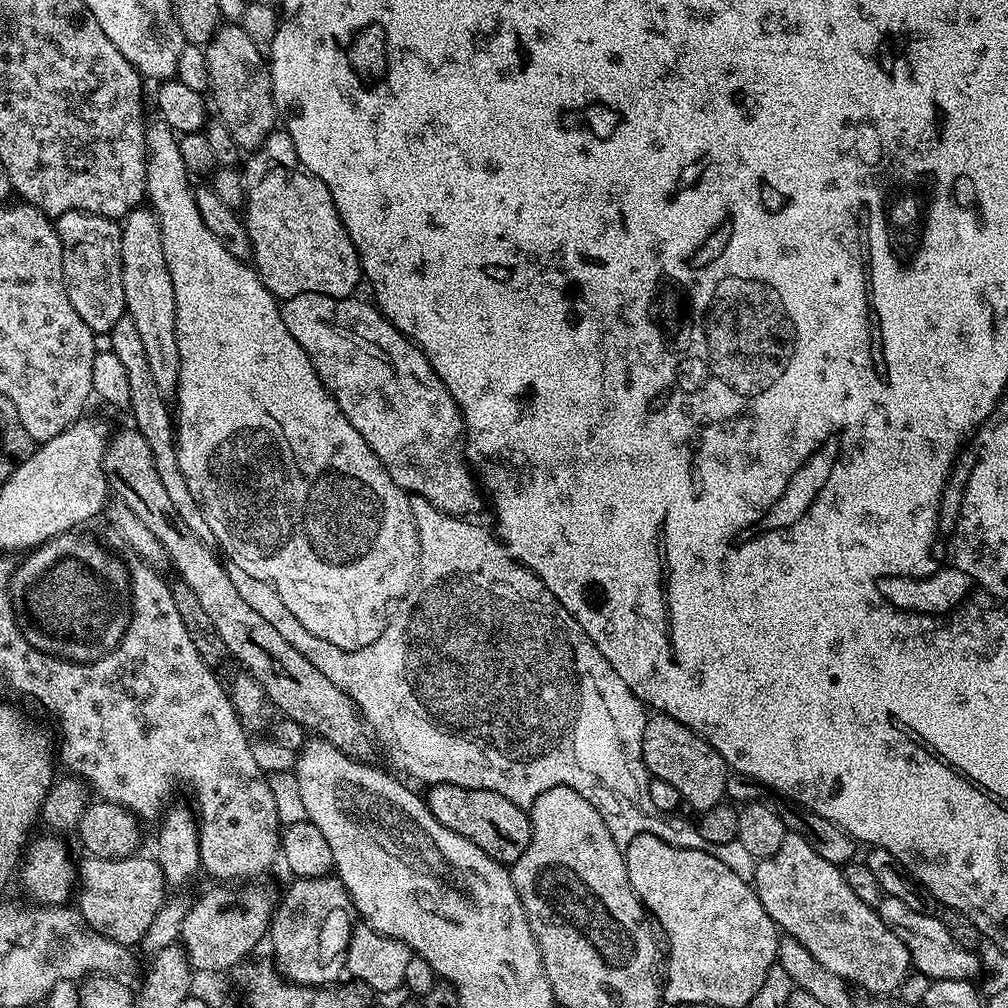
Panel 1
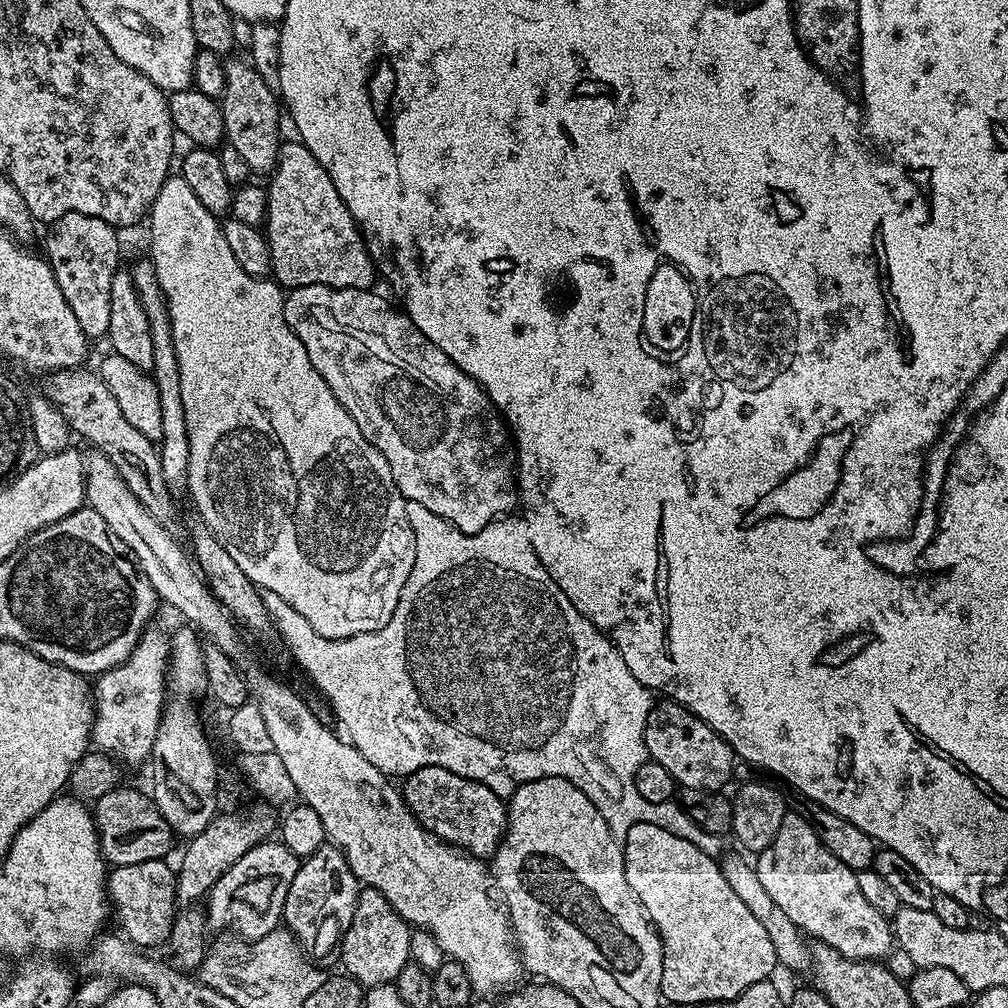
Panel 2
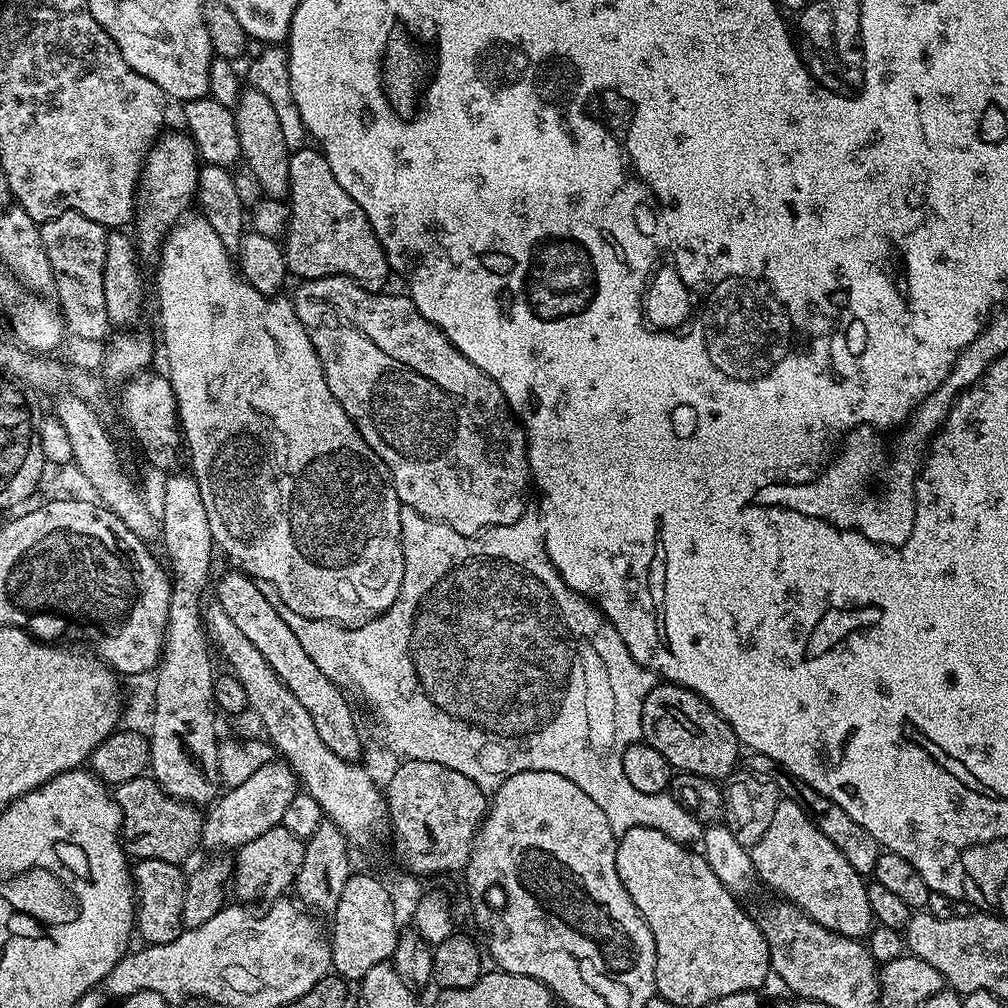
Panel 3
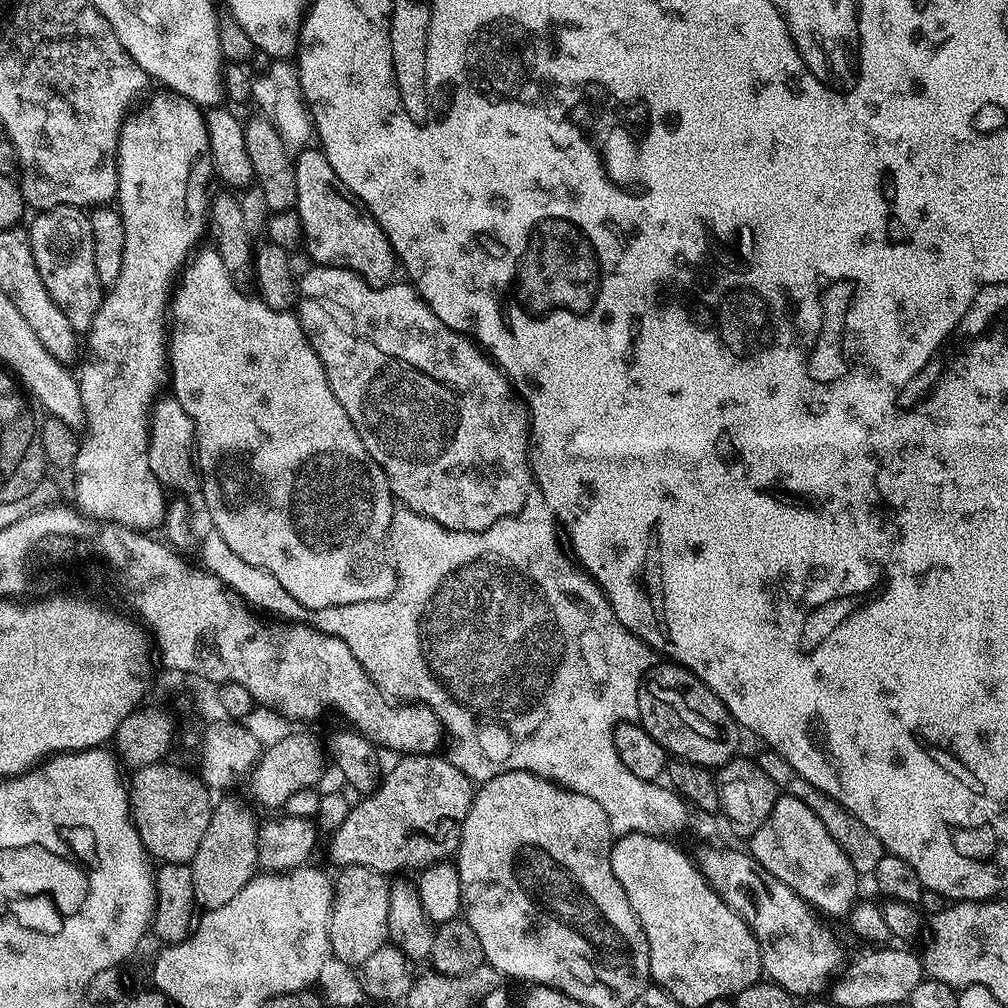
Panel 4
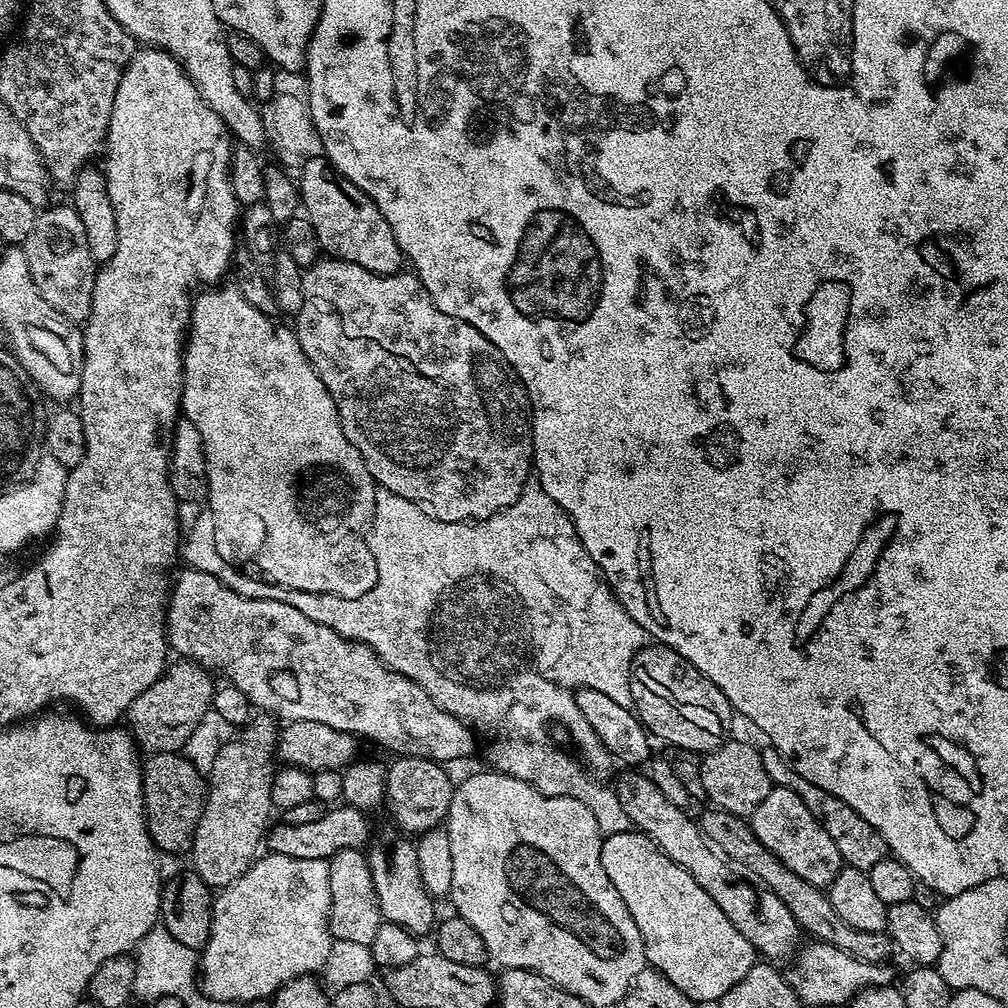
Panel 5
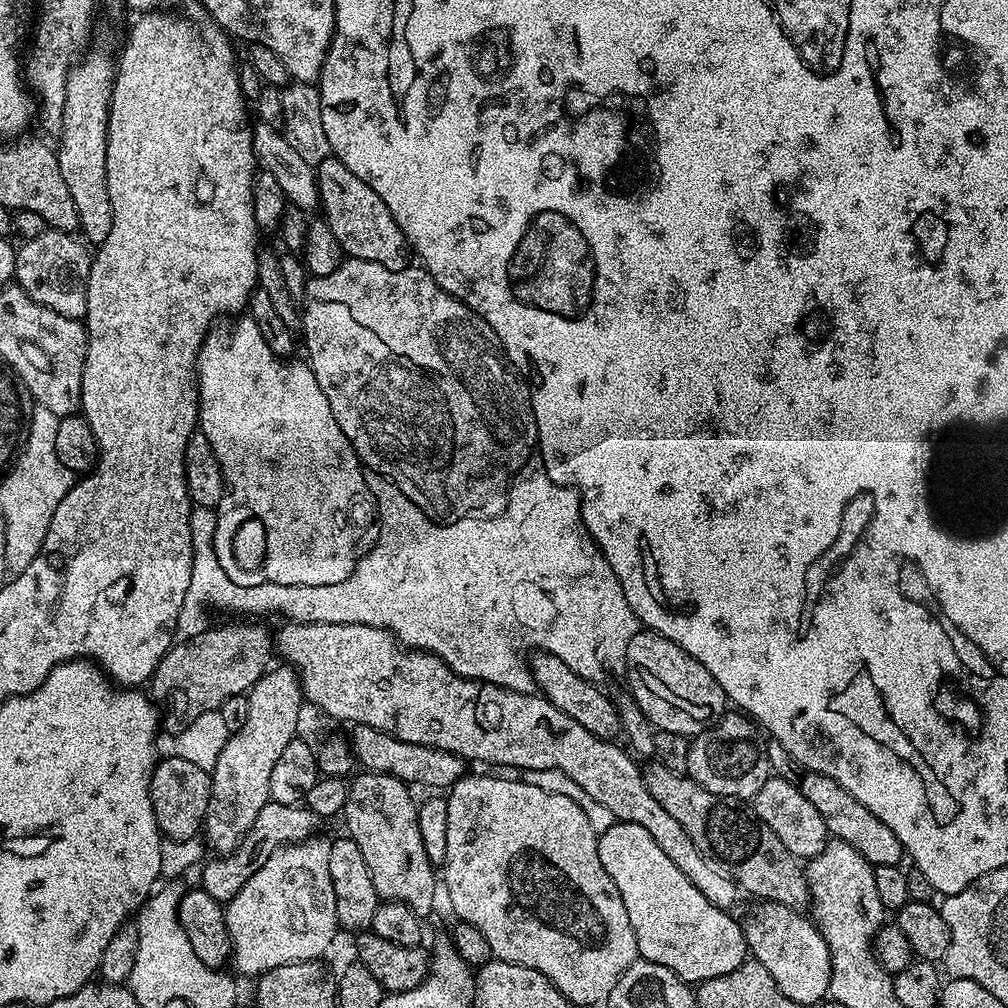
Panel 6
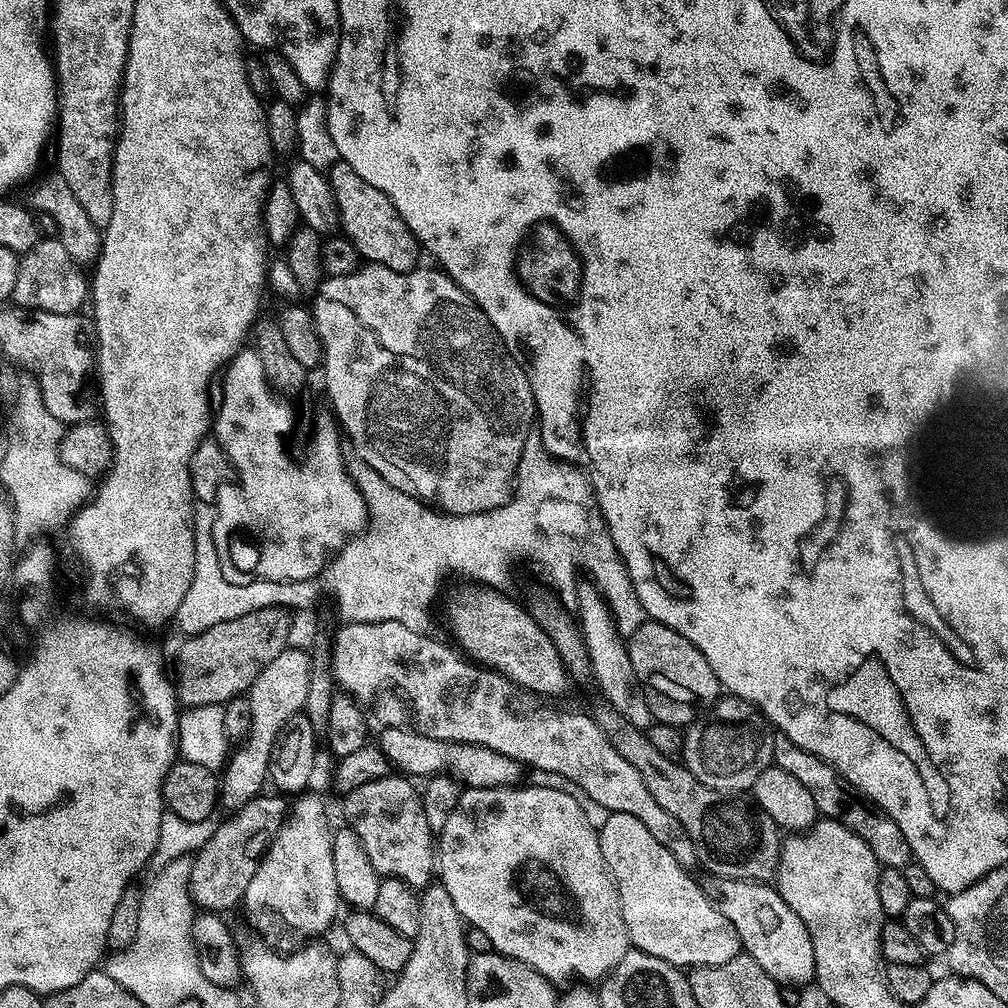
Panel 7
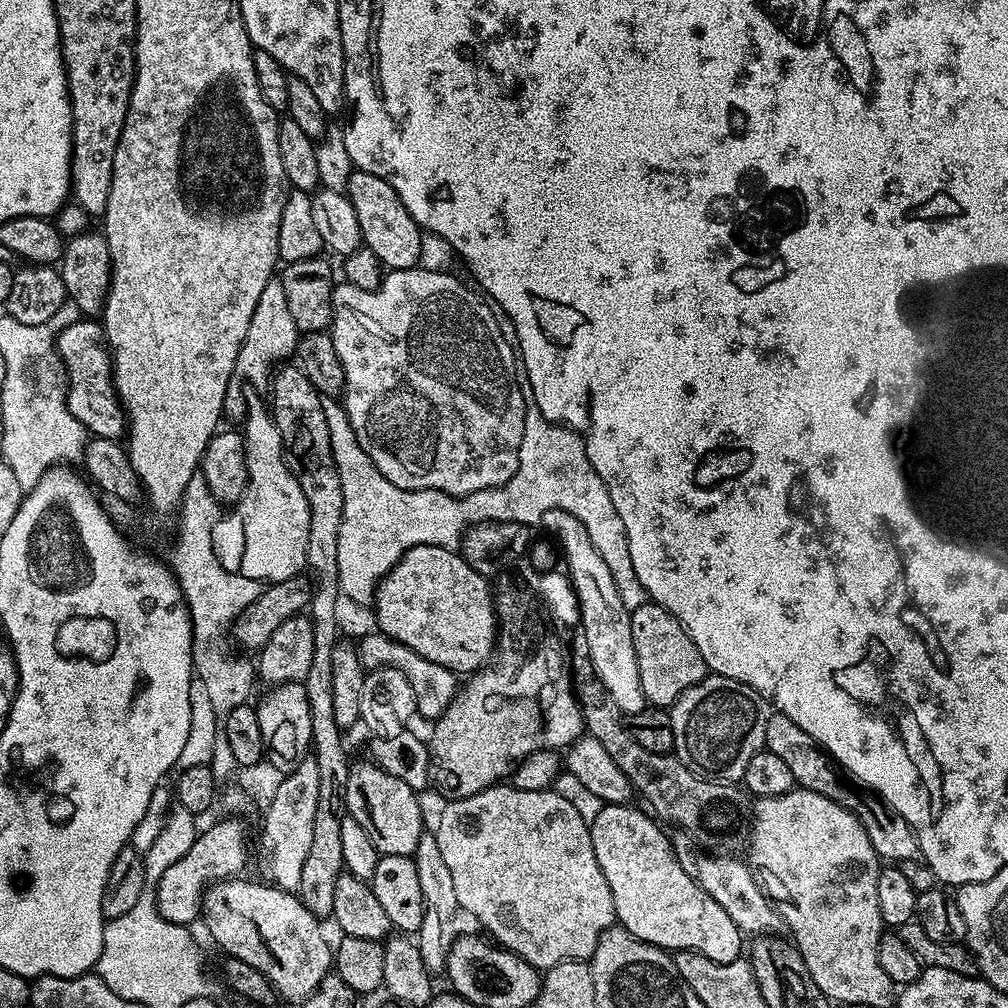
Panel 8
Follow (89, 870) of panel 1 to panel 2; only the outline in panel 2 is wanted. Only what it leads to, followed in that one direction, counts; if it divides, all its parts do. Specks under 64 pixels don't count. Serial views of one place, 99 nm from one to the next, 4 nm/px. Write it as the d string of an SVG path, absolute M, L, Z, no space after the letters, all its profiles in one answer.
M167 859L134 862L130 866L115 866L106 876L106 896L114 920L120 923L123 939L141 950L156 950L167 941L172 919L178 911L176 872Z

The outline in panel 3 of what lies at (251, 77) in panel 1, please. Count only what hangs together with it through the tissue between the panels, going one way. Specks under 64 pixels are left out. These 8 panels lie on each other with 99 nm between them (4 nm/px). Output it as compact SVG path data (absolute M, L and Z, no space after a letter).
M249 87L241 91L240 100L236 103L234 111L243 163L252 171L254 178L258 178L267 199L284 200L290 186L292 152L286 146L282 125L278 123L278 113L270 103L270 98L266 98L266 94L262 94L257 88Z

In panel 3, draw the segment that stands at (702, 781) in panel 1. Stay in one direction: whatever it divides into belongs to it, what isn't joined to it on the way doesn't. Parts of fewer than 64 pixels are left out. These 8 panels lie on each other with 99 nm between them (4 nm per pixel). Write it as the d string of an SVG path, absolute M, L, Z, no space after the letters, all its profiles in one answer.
M671 682L657 683L642 706L643 743L662 754L676 772L698 774L707 780L724 782L737 771L736 759L742 745L730 722L722 718L698 693Z

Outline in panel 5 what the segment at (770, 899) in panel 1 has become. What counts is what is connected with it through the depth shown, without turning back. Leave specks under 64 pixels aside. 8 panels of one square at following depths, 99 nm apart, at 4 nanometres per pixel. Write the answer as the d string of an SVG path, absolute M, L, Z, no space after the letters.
M774 786L758 802L758 806L753 810L750 823L758 842L766 846L766 850L774 853L798 878L810 882L818 889L827 889L832 883L832 879L840 873L842 861L838 854L838 846L834 846L834 838L822 830L822 826L806 810L806 802L794 794L794 790Z

